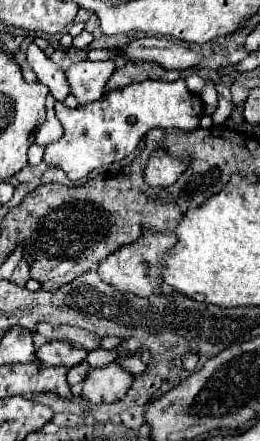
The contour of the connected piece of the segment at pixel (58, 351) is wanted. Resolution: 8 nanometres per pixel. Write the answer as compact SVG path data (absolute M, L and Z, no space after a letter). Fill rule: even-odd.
M48 342L36 352L36 358L44 366L66 366L66 368L72 368L72 366L80 364L86 358L86 354L88 354L86 350L74 348L68 342Z

